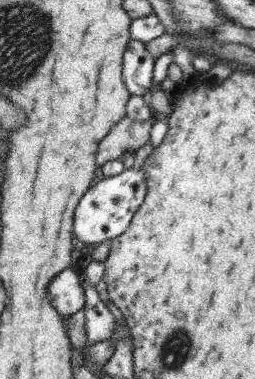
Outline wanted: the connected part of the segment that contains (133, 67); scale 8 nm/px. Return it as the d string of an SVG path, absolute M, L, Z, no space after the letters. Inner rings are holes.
M131 39L123 56L122 80L130 95L143 97L154 82L156 59L140 41Z

